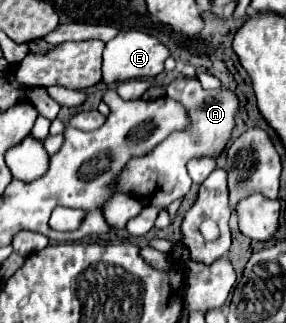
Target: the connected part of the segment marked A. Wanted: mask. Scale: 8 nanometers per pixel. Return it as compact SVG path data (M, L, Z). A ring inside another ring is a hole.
M176 76L166 86L166 96L174 98L188 110L190 124L184 130L172 132L164 142L160 142L160 146L156 146L148 154L140 158L130 158L124 172L120 172L112 182L116 194L132 196L144 208L146 206L168 208L174 200L184 198L192 186L186 164L192 158L218 158L232 138L232 132L236 128L236 116L240 112L240 98L232 90L228 88L204 90L198 78Z

